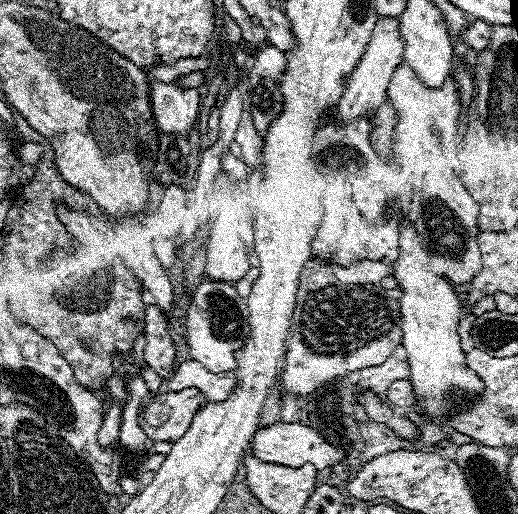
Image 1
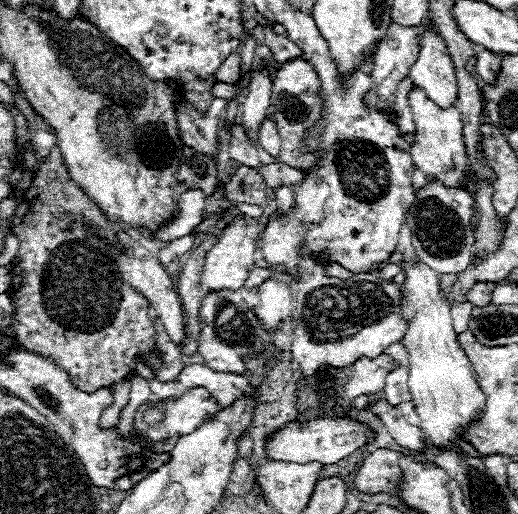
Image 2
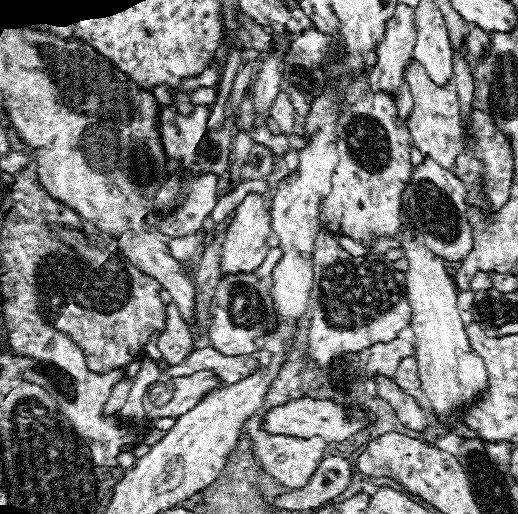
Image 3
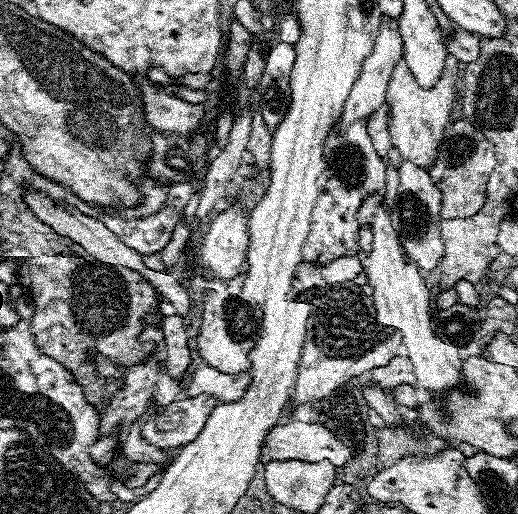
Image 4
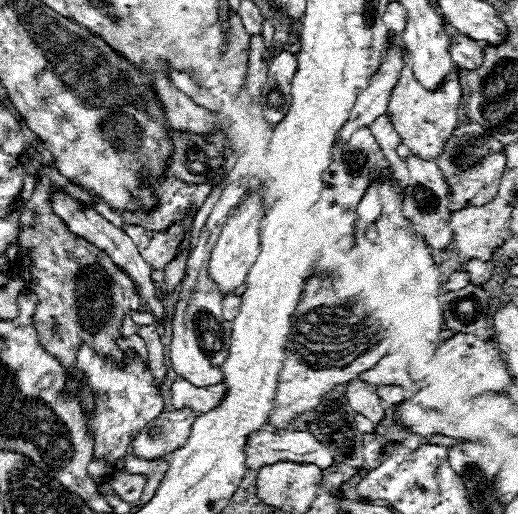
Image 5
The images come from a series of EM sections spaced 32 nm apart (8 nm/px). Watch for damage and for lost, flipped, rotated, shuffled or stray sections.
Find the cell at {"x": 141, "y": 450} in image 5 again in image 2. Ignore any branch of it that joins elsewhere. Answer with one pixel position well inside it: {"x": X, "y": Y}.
{"x": 180, "y": 416}

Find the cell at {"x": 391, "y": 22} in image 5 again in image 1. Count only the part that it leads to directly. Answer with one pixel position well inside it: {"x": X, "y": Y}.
{"x": 391, "y": 1}

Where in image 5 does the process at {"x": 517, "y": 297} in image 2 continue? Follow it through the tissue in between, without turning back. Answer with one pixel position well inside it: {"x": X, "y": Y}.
{"x": 480, "y": 274}

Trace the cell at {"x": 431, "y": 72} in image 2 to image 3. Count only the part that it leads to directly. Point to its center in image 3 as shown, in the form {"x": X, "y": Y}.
{"x": 433, "y": 49}

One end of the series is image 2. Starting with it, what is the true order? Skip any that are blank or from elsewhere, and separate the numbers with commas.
2, 3, 1, 4, 5

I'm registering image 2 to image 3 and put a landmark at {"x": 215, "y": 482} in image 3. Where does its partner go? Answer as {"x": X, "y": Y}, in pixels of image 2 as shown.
{"x": 216, "y": 513}

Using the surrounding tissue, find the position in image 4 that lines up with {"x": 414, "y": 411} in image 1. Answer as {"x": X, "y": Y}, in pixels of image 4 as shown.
{"x": 424, "y": 416}

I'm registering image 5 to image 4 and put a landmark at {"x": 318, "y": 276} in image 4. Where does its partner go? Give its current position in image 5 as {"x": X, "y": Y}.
{"x": 329, "y": 292}

